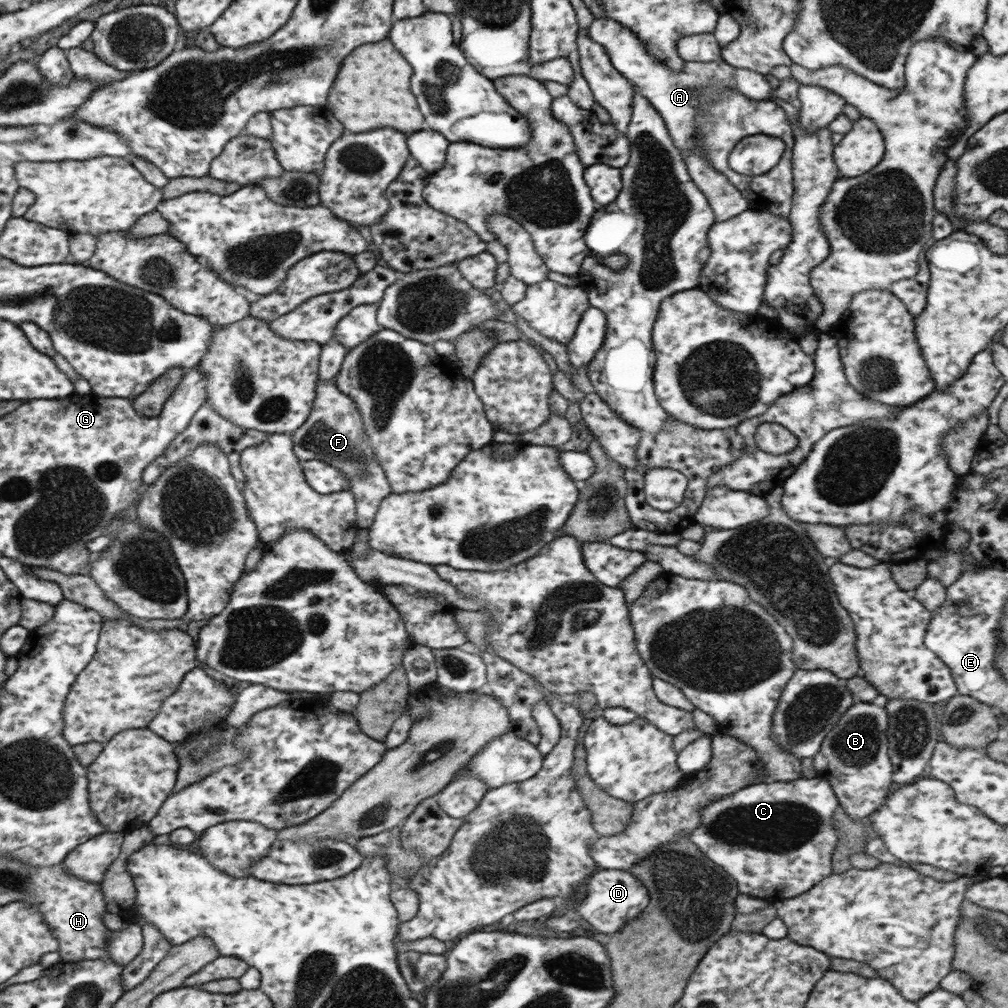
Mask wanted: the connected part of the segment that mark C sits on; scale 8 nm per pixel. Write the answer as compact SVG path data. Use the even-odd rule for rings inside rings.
M819 776L810 779L802 777L797 780L790 780L789 782L771 780L765 783L749 784L736 790L733 794L725 796L717 802L712 802L709 806L706 806L701 811L698 827L688 835L688 839L711 862L721 867L731 878L736 880L736 887L739 893L771 902L780 901L807 892L816 882L819 882L831 874L830 858L835 848L835 843L837 842L836 832L832 825L832 818L838 809L838 802L830 784Z

